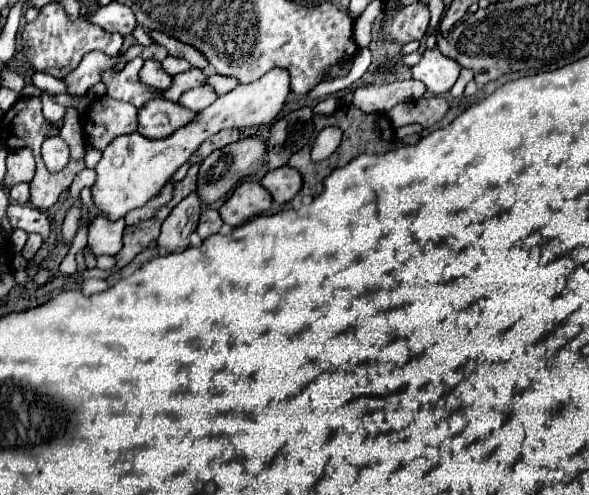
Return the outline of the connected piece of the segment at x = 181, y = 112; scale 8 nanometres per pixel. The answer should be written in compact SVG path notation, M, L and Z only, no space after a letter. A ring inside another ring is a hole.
M155 99L139 111L137 131L147 139L165 139L175 129L187 125L193 117L195 113L191 109L185 109L181 103Z

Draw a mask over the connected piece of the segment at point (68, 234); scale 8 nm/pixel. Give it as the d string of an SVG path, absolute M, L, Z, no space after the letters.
M73 205L63 221L63 241L69 245L75 237L75 229L79 229L79 223L83 219L83 207L81 205Z

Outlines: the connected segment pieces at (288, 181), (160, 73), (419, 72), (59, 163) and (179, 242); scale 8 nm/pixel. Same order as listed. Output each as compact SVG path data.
M283 165L283 167L275 169L275 171L269 171L261 179L261 185L271 193L273 201L287 203L301 191L303 177L301 177L301 173L297 169L293 169L289 165Z
M145 61L141 73L139 73L141 81L149 87L155 87L155 89L169 89L173 85L173 77L167 75L161 67L159 61Z
M439 47L425 49L421 61L411 67L413 79L423 81L427 91L433 95L447 93L455 85L459 71L461 71L461 65L457 61L441 55Z
M49 137L43 143L43 161L51 173L61 171L69 163L69 145L61 137Z
M193 191L191 195L187 195L173 211L171 215L163 221L163 227L161 227L161 235L157 239L159 247L165 247L167 251L175 251L179 247L183 247L183 237L181 237L181 231L189 219L187 211L189 209L201 209L201 199L197 195L197 191Z

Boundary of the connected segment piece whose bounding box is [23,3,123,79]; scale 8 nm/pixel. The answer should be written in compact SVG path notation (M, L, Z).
M49 3L41 9L37 21L27 23L23 29L23 47L27 51L25 57L33 71L45 71L53 77L63 79L69 71L73 71L85 53L89 51L103 51L105 55L119 55L119 49L123 45L123 37L119 33L109 33L101 29L99 25L93 25L83 15L77 19L69 19L63 5Z

